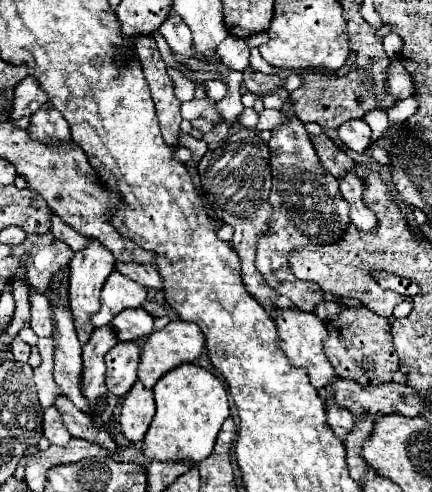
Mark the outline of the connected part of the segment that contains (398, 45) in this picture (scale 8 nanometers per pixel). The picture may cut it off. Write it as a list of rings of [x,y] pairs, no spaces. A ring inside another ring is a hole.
[[[391,32],[386,38],[383,38],[383,47],[388,57],[390,59],[395,59],[402,51],[403,41],[398,34]]]

